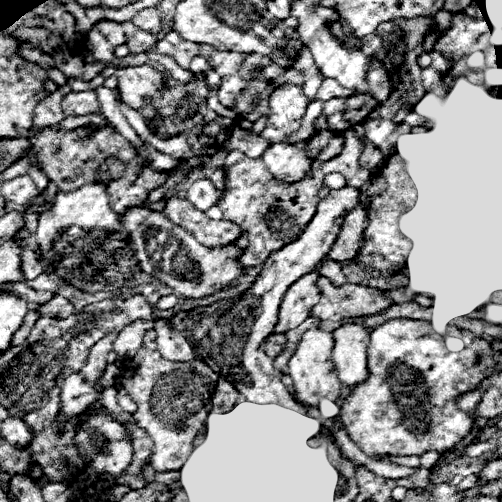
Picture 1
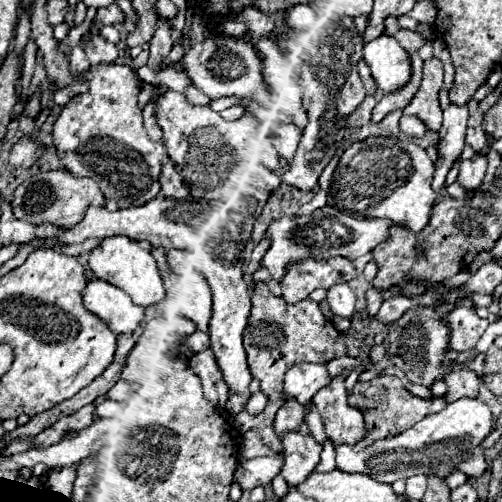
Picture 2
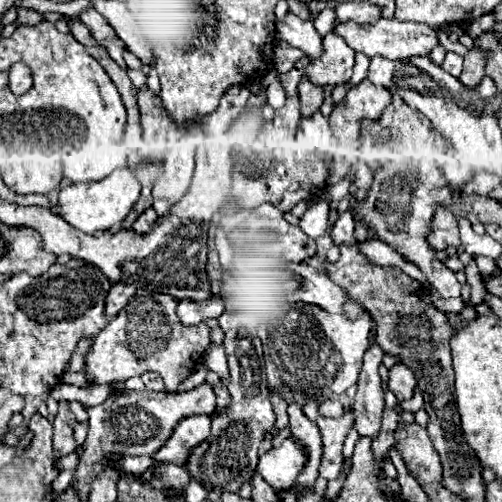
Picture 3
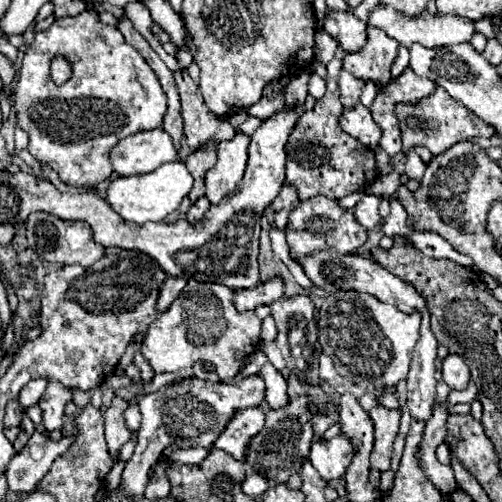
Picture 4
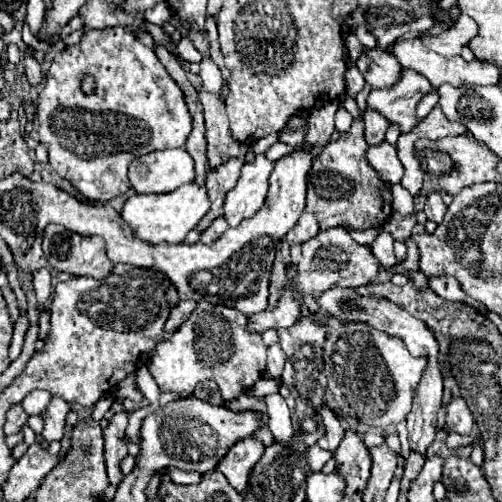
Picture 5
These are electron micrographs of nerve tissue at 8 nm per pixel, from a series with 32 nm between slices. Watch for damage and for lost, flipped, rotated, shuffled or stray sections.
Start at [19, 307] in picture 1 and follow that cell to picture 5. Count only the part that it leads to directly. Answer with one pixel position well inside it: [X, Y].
[323, 489]

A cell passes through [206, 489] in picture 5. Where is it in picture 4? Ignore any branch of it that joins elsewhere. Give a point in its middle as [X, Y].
[214, 487]

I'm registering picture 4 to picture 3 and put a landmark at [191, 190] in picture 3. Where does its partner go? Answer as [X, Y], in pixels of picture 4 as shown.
[243, 181]

